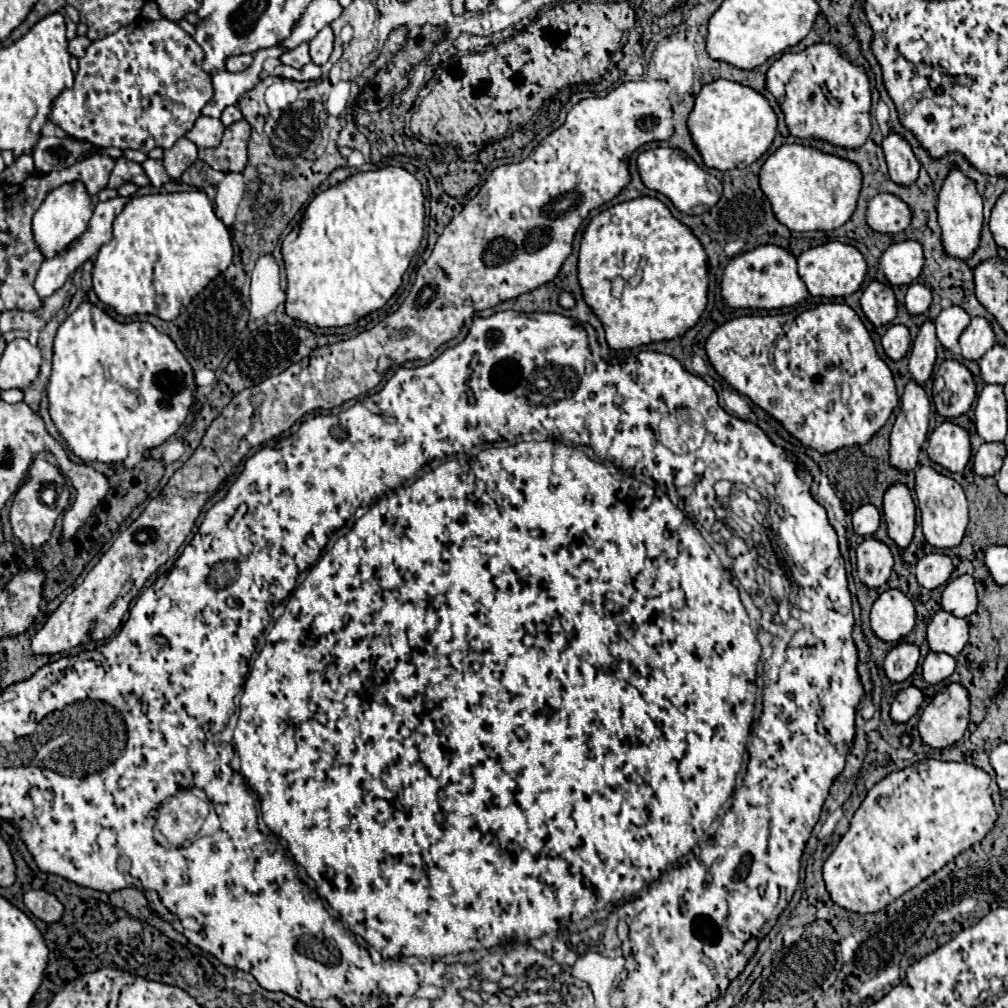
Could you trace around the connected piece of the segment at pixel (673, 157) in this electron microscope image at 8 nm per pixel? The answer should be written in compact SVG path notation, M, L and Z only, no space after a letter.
M656 147L656 149L648 149L648 151L642 151L636 159L636 167L638 167L638 173L640 173L640 179L642 183L652 189L652 191L658 191L662 195L666 195L672 205L686 213L686 215L702 215L704 211L708 211L712 205L716 205L716 201L720 199L722 195L722 183L702 171L692 159L688 159L680 149L670 149L670 147Z

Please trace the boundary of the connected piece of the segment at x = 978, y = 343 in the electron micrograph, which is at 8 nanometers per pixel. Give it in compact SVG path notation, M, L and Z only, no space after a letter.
M974 317L960 335L962 357L968 361L980 361L982 355L988 349L992 349L992 345L994 345L994 331L990 323L982 317Z

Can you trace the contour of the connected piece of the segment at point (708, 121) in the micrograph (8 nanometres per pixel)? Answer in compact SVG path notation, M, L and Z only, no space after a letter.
M726 79L702 87L686 123L692 143L702 155L706 167L718 171L744 169L752 165L768 151L776 135L776 113L770 103L754 89Z

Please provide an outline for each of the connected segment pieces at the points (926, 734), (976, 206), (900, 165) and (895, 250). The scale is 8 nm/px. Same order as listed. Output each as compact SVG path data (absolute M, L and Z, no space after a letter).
M960 683L946 687L946 703L940 707L928 705L918 723L920 737L934 749L944 749L962 739L970 721L968 691Z
M954 169L942 183L942 189L938 193L938 223L942 229L942 247L948 257L972 257L976 253L976 247L980 247L982 237L982 197L978 195L974 183L958 169Z
M890 133L890 135L884 139L882 149L884 149L884 155L886 155L890 179L892 179L896 185L908 187L908 183L914 183L914 181L918 179L920 163L918 163L918 159L914 157L910 145L908 145L902 137Z
M916 241L892 243L880 257L880 271L890 285L910 285L924 265L922 247Z

